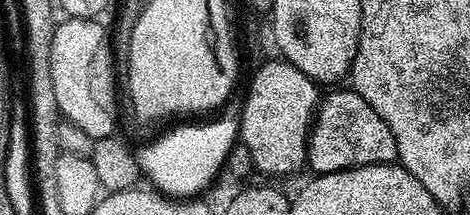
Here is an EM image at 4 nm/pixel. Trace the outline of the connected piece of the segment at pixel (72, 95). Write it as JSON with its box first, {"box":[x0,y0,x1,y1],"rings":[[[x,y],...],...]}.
{"box":[51,17,115,139],"rings":[[[67,17],[66,19],[60,20],[55,27],[53,47],[51,48],[51,78],[53,79],[53,91],[57,95],[60,114],[62,114],[68,122],[79,127],[85,135],[94,139],[111,137],[115,129],[115,65],[111,62],[111,41],[107,38],[106,31],[103,30],[103,23],[102,20],[92,19],[90,17]]]}

